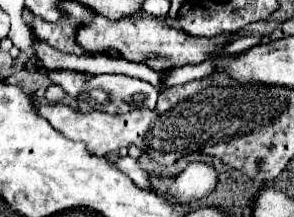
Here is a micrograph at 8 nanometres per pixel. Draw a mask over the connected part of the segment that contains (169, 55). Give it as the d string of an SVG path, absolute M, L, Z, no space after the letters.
M97 16L93 24L79 28L77 32L77 42L85 46L87 50L105 50L105 48L117 48L125 60L131 62L145 62L149 68L163 72L175 66L185 66L185 64L199 64L215 54L215 48L225 44L231 38L231 34L221 34L215 38L195 38L187 36L185 32L179 32L173 26L167 26L157 20L107 20L103 16Z

